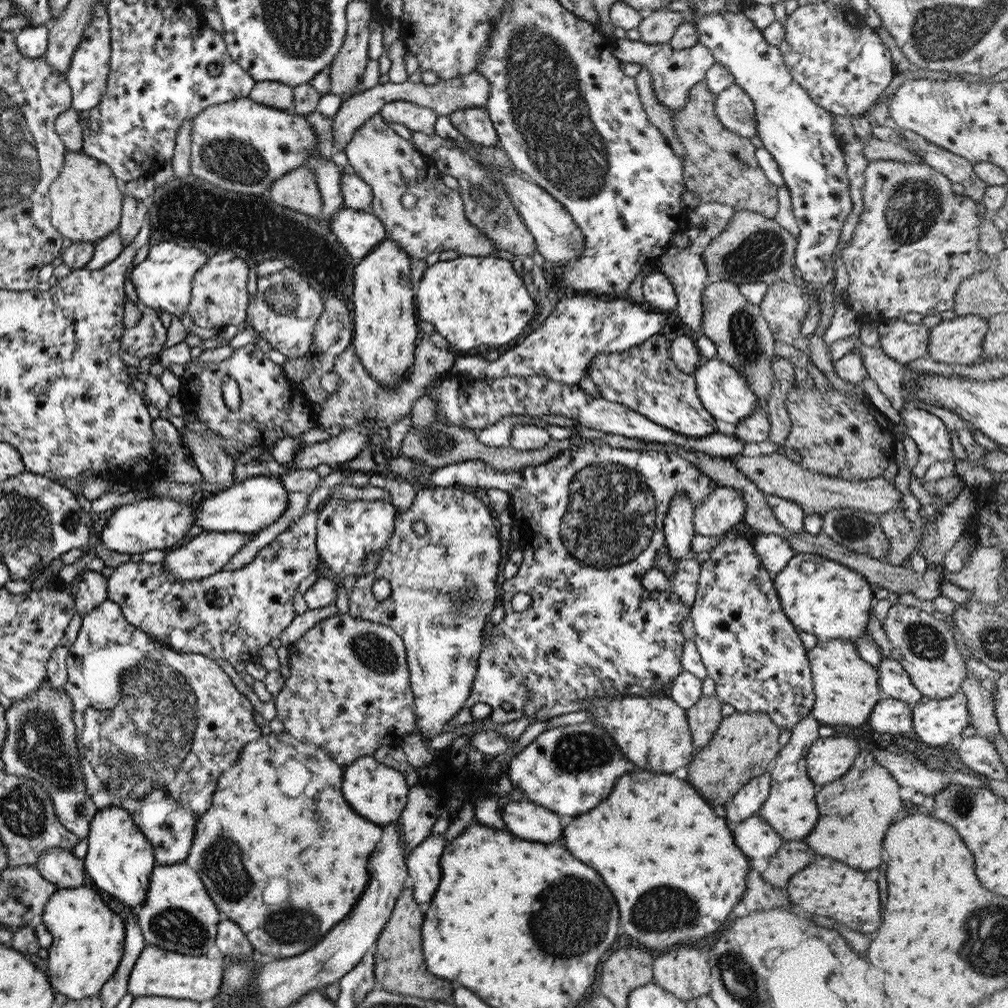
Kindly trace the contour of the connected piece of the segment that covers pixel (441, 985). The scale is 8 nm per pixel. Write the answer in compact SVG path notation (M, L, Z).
M402 887L390 917L376 940L377 958L373 965L375 982L378 988L389 992L409 994L409 996L425 998L425 1000L445 1000L445 998L451 996L451 984L435 978L433 974L429 974L425 970L425 964L423 964L421 938L419 938L421 918L423 916L419 912L419 906L412 897L412 888Z

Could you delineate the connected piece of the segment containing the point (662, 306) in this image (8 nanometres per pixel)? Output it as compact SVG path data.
M653 269L641 283L644 305L659 313L674 310L677 300L673 288L665 275Z

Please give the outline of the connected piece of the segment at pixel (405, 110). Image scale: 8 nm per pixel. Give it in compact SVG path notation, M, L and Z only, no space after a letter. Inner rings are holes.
M404 100L386 102L377 112L386 123L403 124L410 131L433 134L434 122L437 120L435 111Z

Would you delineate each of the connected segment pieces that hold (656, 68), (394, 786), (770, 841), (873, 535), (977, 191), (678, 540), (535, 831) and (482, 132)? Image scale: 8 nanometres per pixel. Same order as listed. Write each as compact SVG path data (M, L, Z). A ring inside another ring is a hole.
M616 39L612 55L618 58L621 63L635 62L647 69L654 97L670 112L671 119L673 119L673 114L680 112L684 107L689 89L697 82L704 81L707 69L715 63L709 50L699 43L683 50L675 50L668 42L646 45L641 41Z
M369 755L349 763L347 770L343 772L341 792L347 804L353 808L353 812L357 812L359 816L373 824L383 826L398 820L400 812L405 807L408 790L401 773L377 762Z
M750 816L735 826L733 838L737 848L749 859L773 856L783 844L781 837L759 816Z
M849 507L834 508L821 514L822 533L847 550L885 560L888 540L881 530L878 515Z
M898 127L896 129L900 132L900 146L903 146L905 150L913 153L916 157L923 159L923 163L945 178L959 182L967 195L974 201L979 202L982 199L987 185L973 172L970 162L944 148L935 146L912 130L900 130Z
M684 492L674 494L662 522L664 545L671 559L679 561L687 558L691 538L694 536L693 510L694 507Z
M509 797L501 800L499 813L503 824L511 834L529 842L553 842L561 834L559 818L527 800L519 802Z
M464 106L463 110L451 111L448 117L463 139L475 145L497 144L495 129L483 107Z

